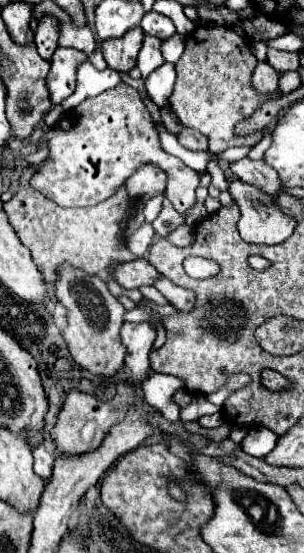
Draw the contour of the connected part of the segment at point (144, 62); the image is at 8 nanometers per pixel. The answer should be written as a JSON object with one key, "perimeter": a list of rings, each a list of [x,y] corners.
{"perimeter":[[[145,34],[143,38],[143,46],[139,50],[139,56],[137,56],[137,68],[141,70],[141,80],[145,82],[145,78],[163,64],[163,54],[161,54],[161,40],[155,38],[155,36],[149,36]]]}

